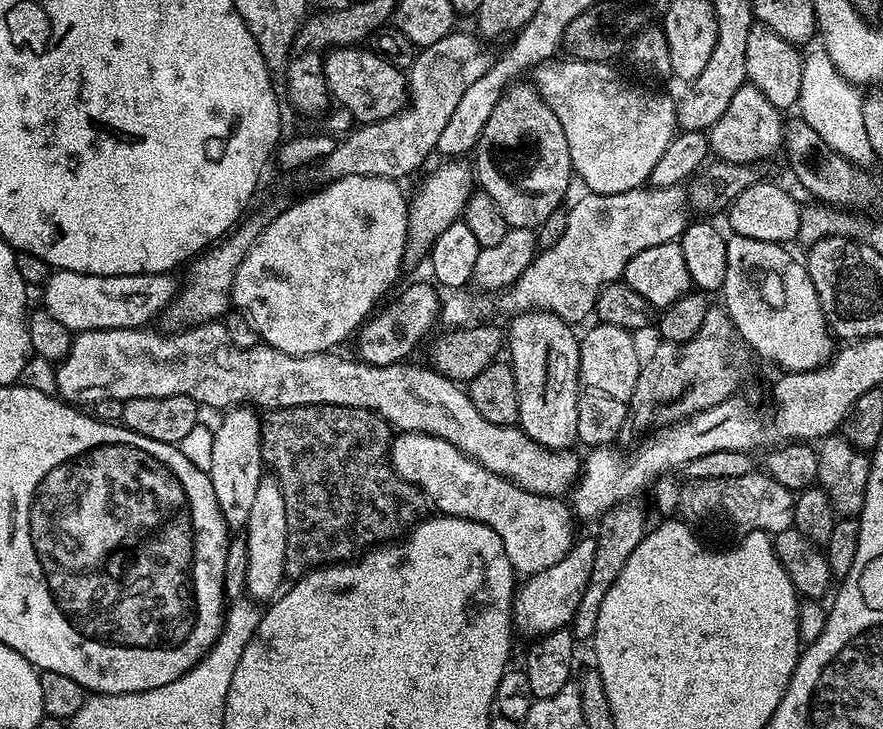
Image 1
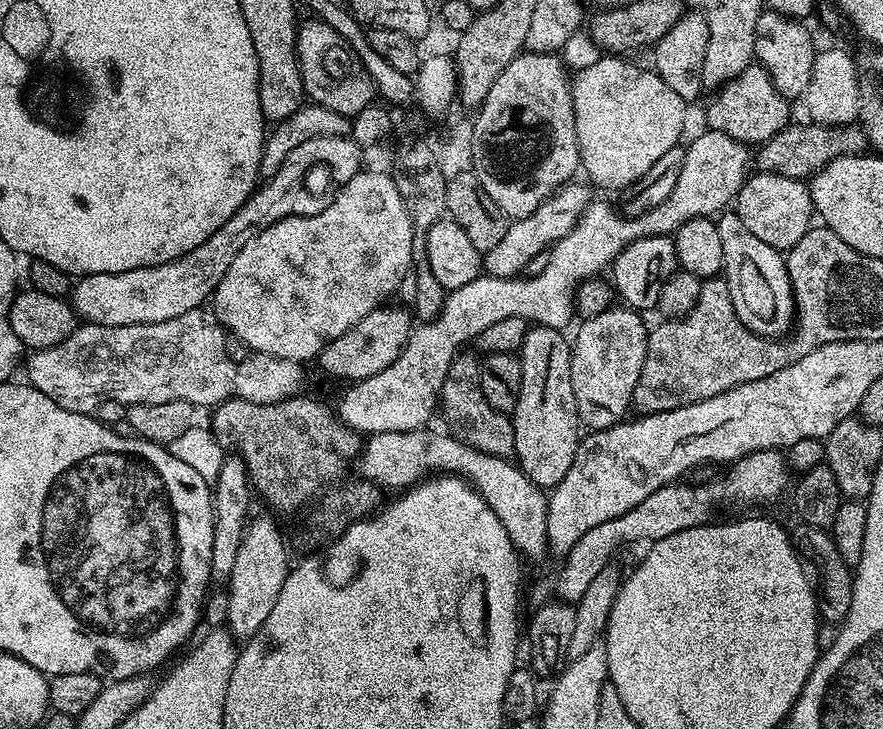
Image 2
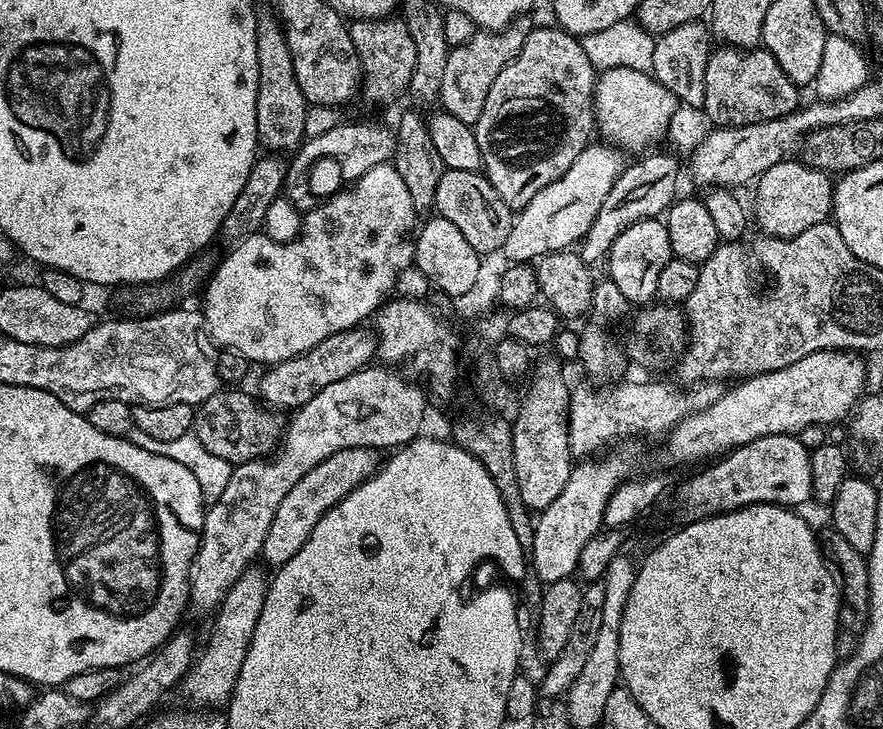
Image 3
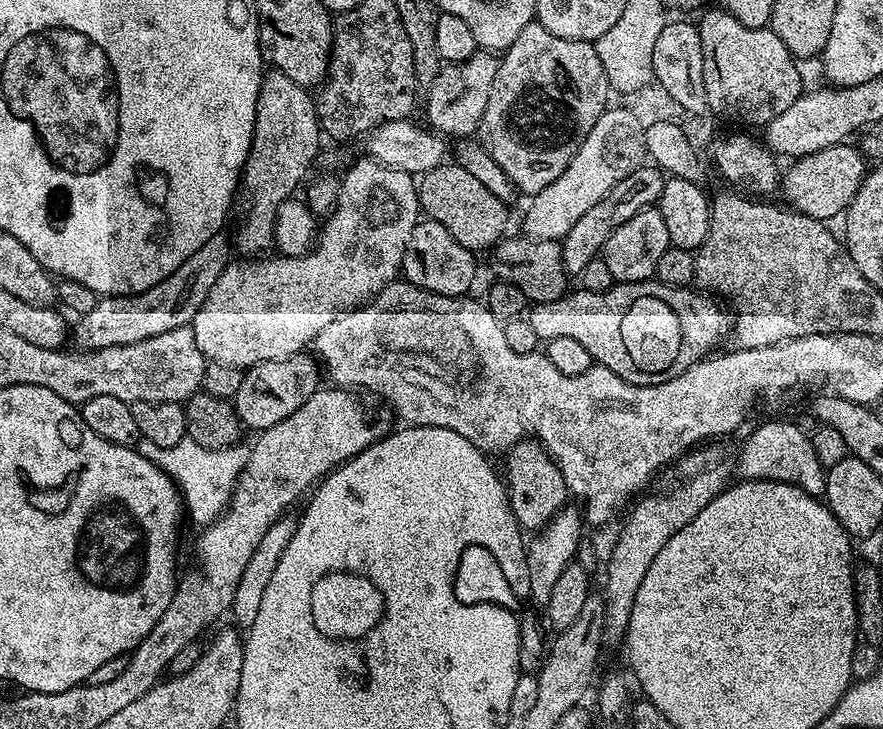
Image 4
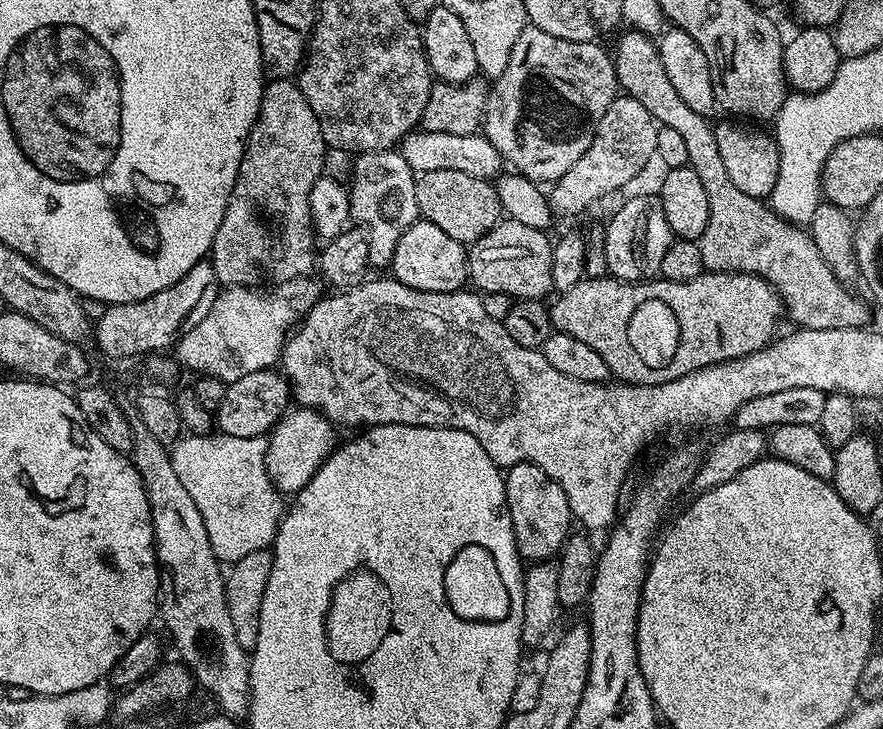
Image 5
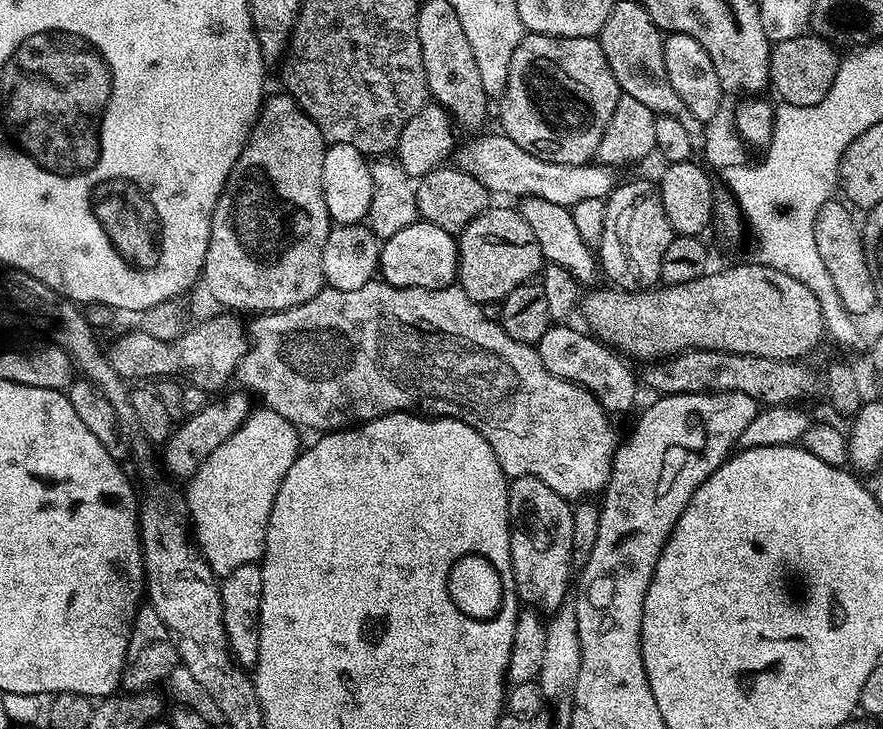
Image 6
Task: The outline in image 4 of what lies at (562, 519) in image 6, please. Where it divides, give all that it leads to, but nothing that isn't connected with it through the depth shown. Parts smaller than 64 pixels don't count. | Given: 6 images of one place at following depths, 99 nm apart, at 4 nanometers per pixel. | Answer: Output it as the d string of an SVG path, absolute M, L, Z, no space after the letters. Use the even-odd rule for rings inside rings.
M535 438L519 440L514 447L508 449L506 459L508 459L506 487L514 518L524 530L529 530L528 528L539 530L546 527L570 500L568 487L556 461Z

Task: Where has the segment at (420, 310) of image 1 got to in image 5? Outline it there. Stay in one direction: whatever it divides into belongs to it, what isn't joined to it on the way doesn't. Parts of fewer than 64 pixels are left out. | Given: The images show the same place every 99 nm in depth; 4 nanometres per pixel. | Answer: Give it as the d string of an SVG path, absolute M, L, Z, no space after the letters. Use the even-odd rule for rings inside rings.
M263 368L246 374L246 378L231 381L224 389L222 402L214 409L214 424L223 435L234 438L254 438L271 433L281 416L289 411L292 390L283 371Z

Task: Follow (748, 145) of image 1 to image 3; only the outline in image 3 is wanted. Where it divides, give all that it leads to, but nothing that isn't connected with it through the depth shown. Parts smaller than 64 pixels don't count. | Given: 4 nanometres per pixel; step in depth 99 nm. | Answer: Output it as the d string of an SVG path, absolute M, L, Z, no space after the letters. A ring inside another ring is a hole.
M720 46L706 62L706 98L704 112L716 126L753 124L789 116L801 107L801 89L786 76L786 70L774 60L774 54L757 46L751 50Z

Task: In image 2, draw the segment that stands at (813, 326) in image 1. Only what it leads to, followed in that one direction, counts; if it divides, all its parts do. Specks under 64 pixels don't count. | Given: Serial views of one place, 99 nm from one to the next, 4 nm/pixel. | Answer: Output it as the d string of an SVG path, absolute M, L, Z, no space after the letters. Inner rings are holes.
M735 211L721 213L716 225L723 247L724 279L739 320L759 336L778 338L785 335L795 321L795 300L785 257L779 249L755 237Z

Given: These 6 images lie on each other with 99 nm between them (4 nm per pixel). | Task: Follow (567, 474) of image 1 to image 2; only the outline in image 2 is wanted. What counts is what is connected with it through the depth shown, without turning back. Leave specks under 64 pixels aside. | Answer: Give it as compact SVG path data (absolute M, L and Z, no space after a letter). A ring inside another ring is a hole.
M195 308L190 310L190 314L181 314L179 318L170 318L170 322L154 322L153 324L135 324L134 326L102 326L101 324L81 323L70 334L70 338L66 338L62 342L58 342L58 346L50 346L49 348L38 348L31 353L32 356L28 360L28 376L27 383L32 387L42 390L42 394L46 394L46 398L50 398L54 402L58 402L58 406L62 406L71 412L91 413L95 409L97 403L101 400L117 400L123 404L153 404L154 402L178 402L185 400L193 406L201 406L200 404L209 404L215 406L223 402L223 400L245 400L246 402L258 402L259 404L269 404L270 402L278 402L279 400L287 400L289 396L301 395L304 384L304 372L301 361L287 360L286 358L278 358L277 356L261 356L259 354L249 354L242 362L234 362L224 352L225 337L220 336L222 328L215 319L208 320L207 311L204 308Z

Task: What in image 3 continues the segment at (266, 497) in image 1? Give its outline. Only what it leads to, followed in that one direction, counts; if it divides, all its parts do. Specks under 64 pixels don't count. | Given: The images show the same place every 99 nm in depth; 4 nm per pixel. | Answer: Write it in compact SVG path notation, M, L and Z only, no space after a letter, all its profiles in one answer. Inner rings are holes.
M253 566L244 571L242 578L238 578L238 582L227 592L213 617L214 631L208 646L193 661L180 683L183 696L193 707L218 708L218 705L225 705L232 695L268 594L267 575L264 576L258 568Z

